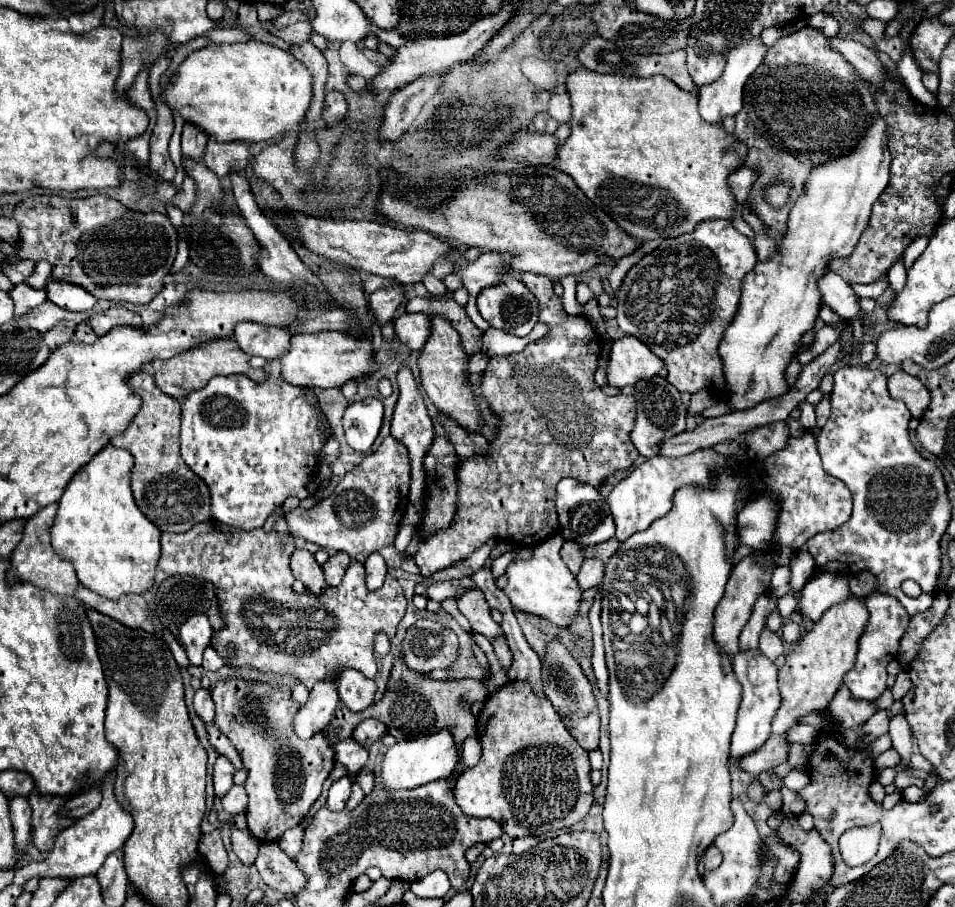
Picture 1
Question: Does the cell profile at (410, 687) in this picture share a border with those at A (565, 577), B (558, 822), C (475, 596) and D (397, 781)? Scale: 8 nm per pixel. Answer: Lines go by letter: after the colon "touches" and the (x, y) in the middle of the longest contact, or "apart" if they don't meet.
A: apart
B: touches (475, 725)
C: apart
D: touches (433, 733)

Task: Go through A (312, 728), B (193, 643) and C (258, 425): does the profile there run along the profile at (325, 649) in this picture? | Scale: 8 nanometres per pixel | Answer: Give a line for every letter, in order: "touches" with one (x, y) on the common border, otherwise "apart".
A: touches (321, 681)
B: touches (211, 637)
C: touches (234, 526)

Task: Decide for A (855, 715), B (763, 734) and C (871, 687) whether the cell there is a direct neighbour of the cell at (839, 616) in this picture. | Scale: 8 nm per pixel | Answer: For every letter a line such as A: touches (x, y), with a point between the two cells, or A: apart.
A: touches (833, 695)
B: touches (759, 747)
C: touches (858, 640)

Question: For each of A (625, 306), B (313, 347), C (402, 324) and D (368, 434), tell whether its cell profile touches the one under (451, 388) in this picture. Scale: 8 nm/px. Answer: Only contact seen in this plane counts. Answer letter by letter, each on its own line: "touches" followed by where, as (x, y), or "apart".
A: apart
B: apart
C: touches (429, 333)
D: apart

